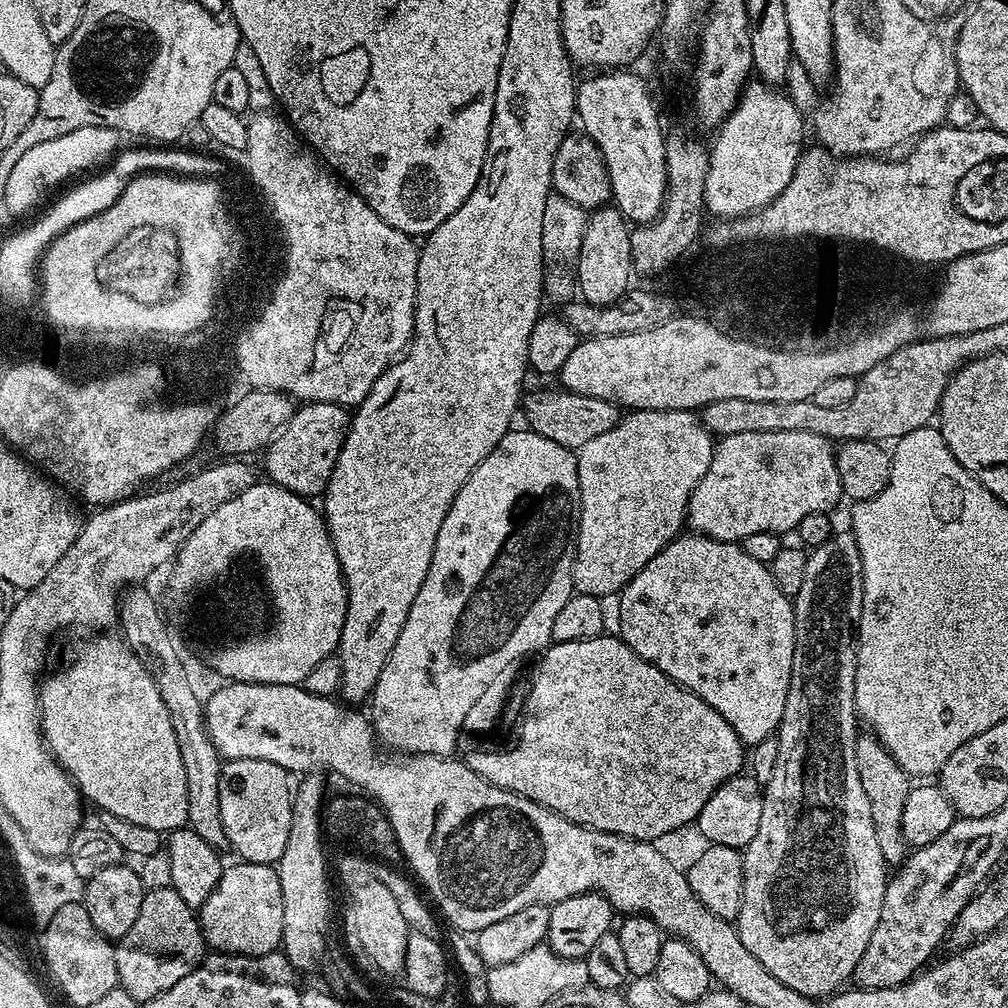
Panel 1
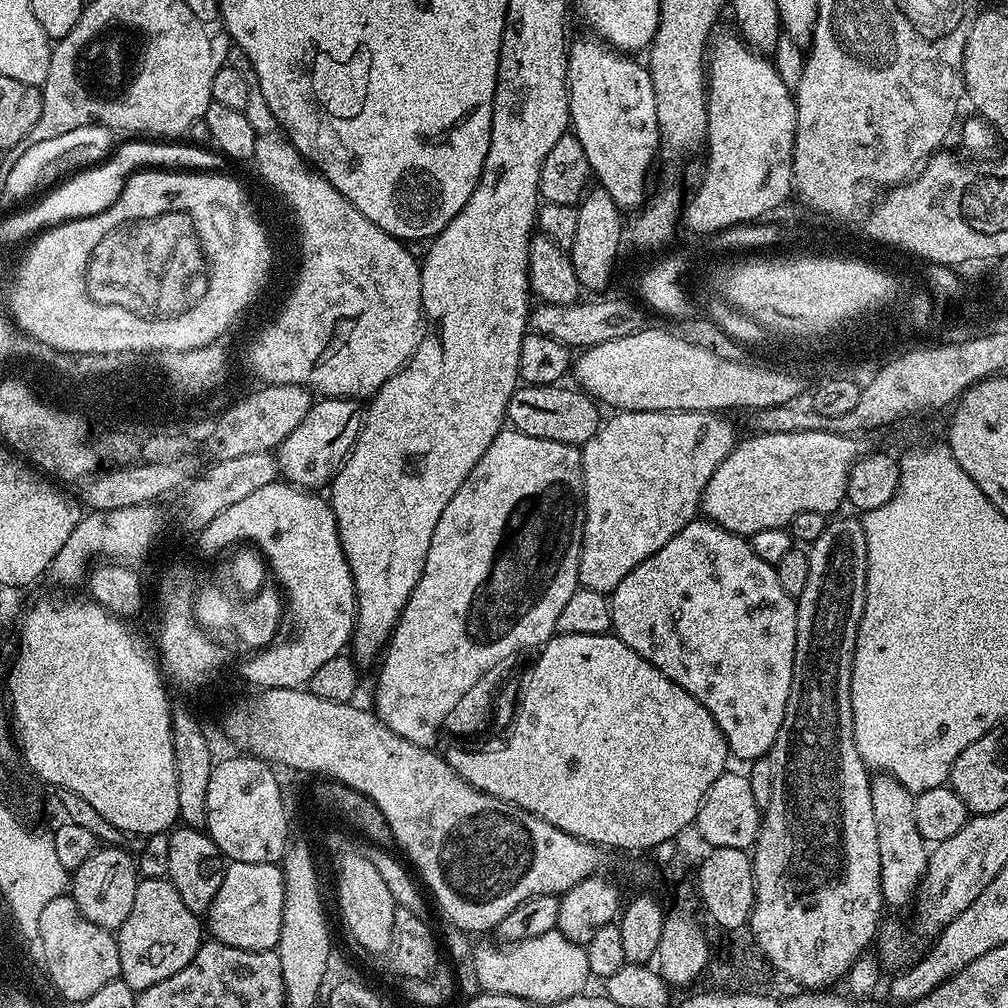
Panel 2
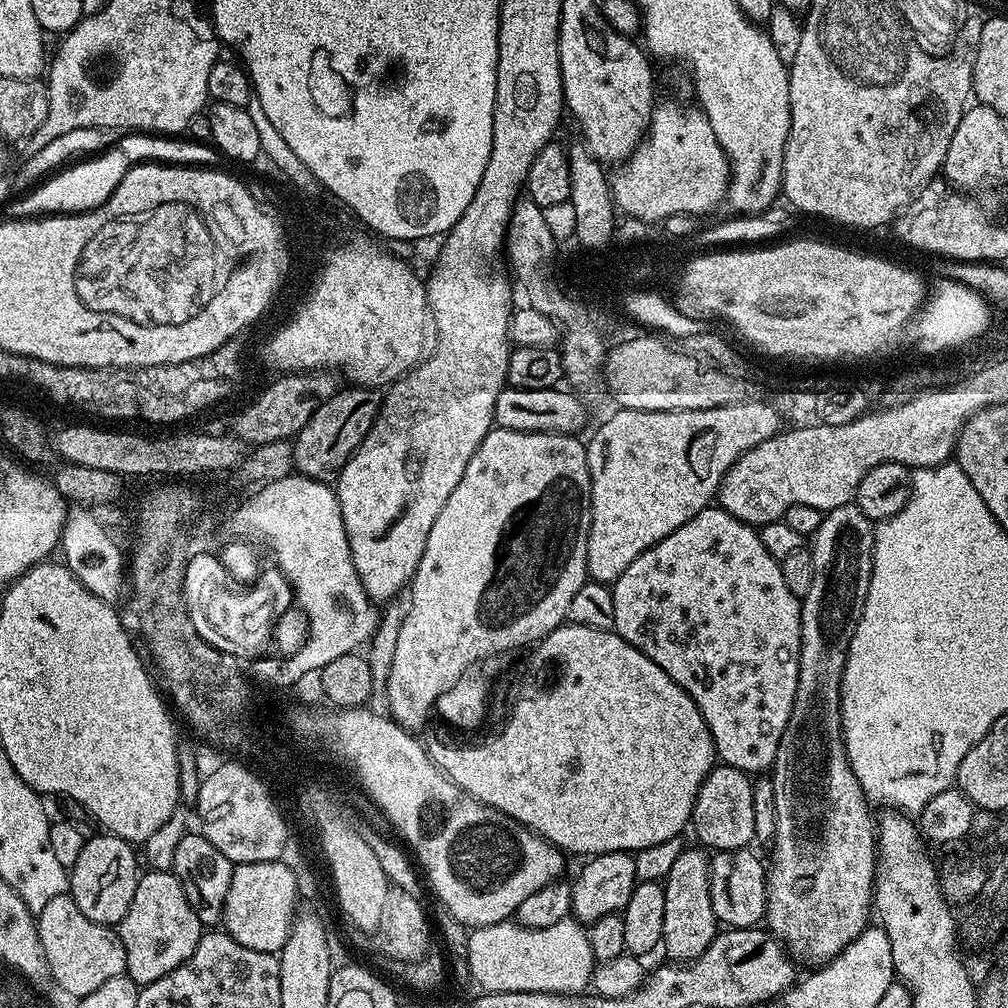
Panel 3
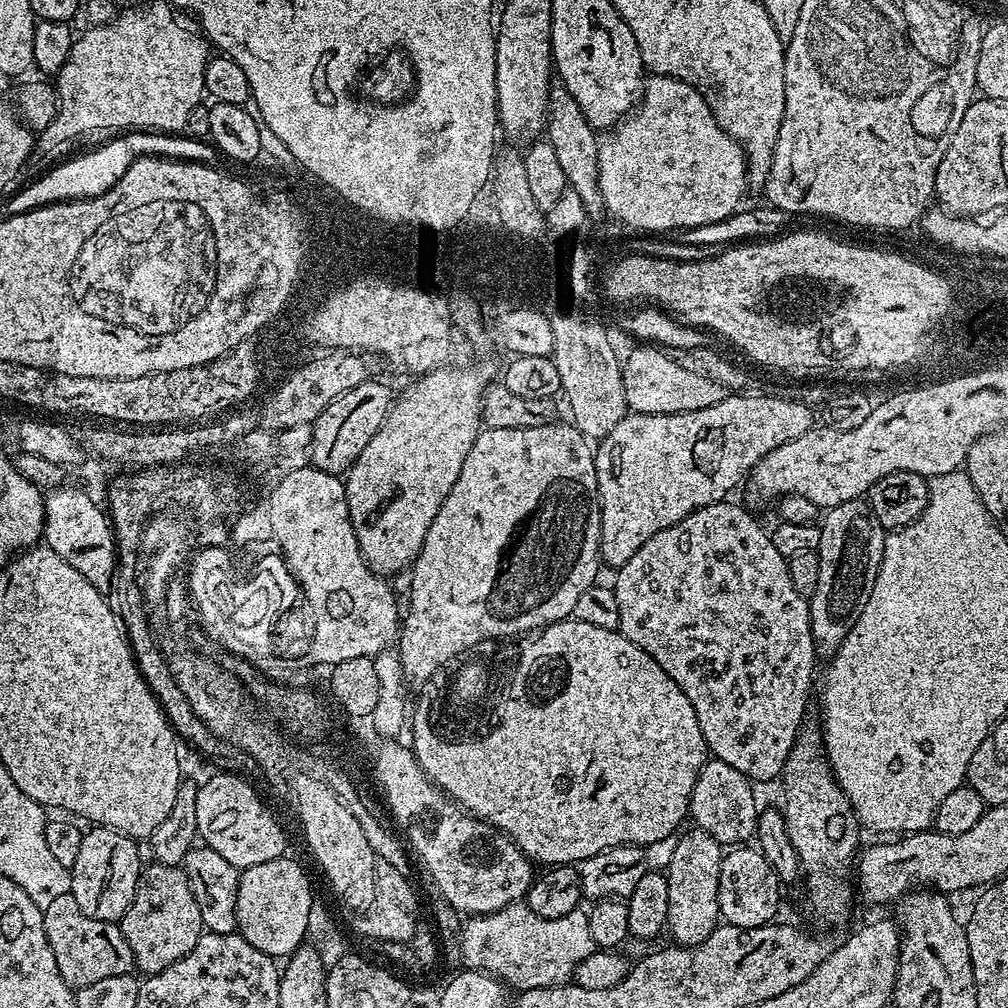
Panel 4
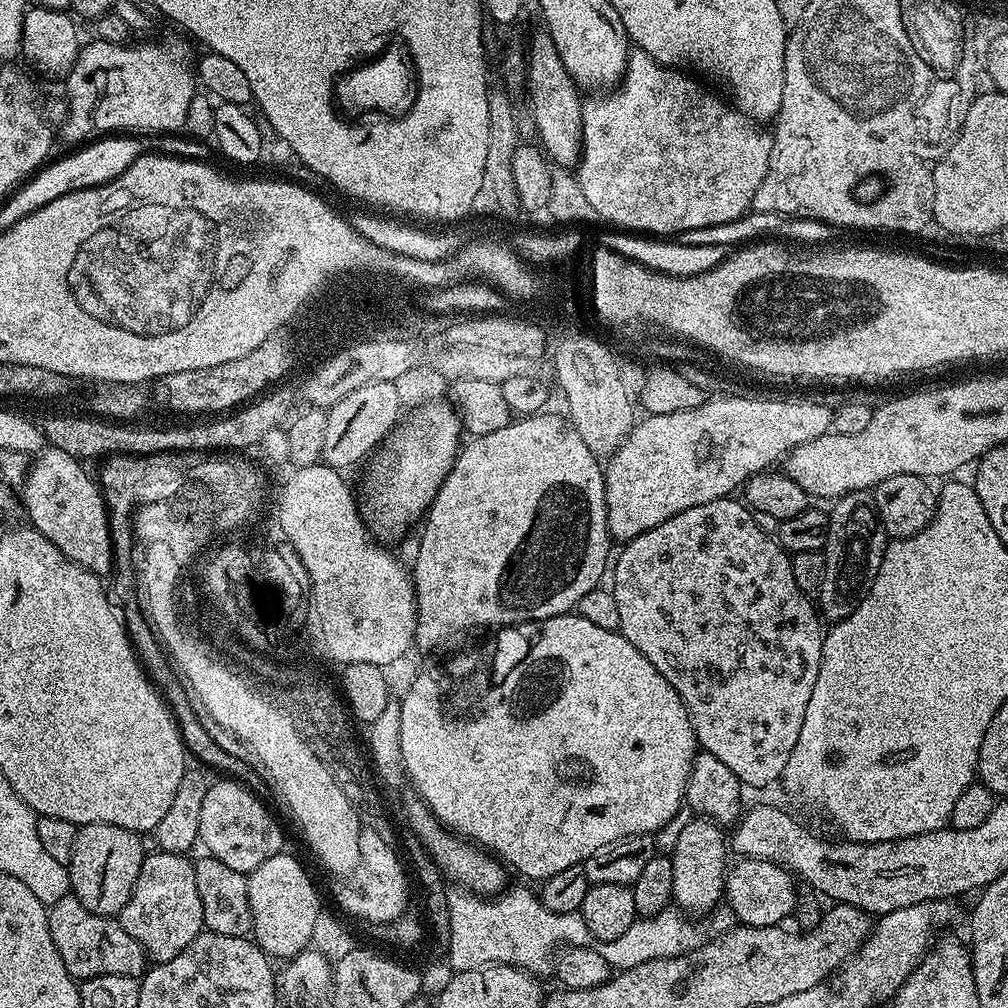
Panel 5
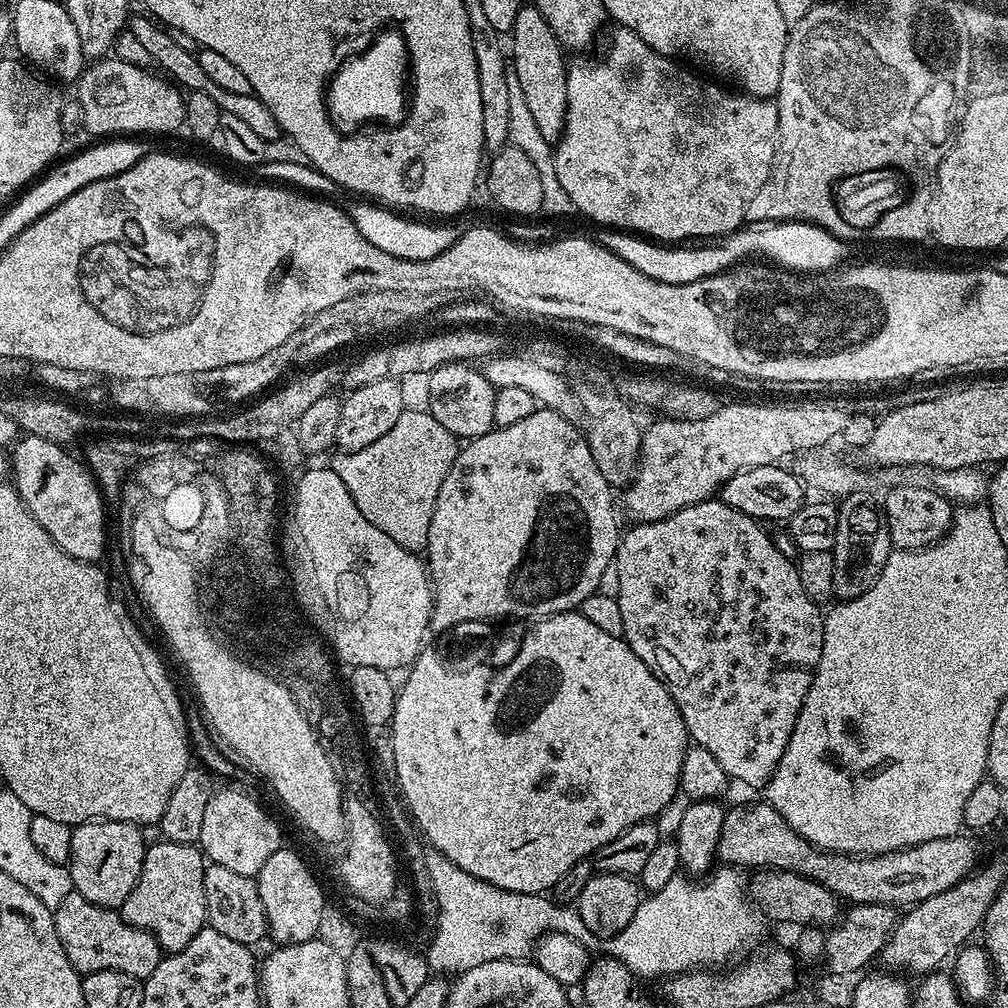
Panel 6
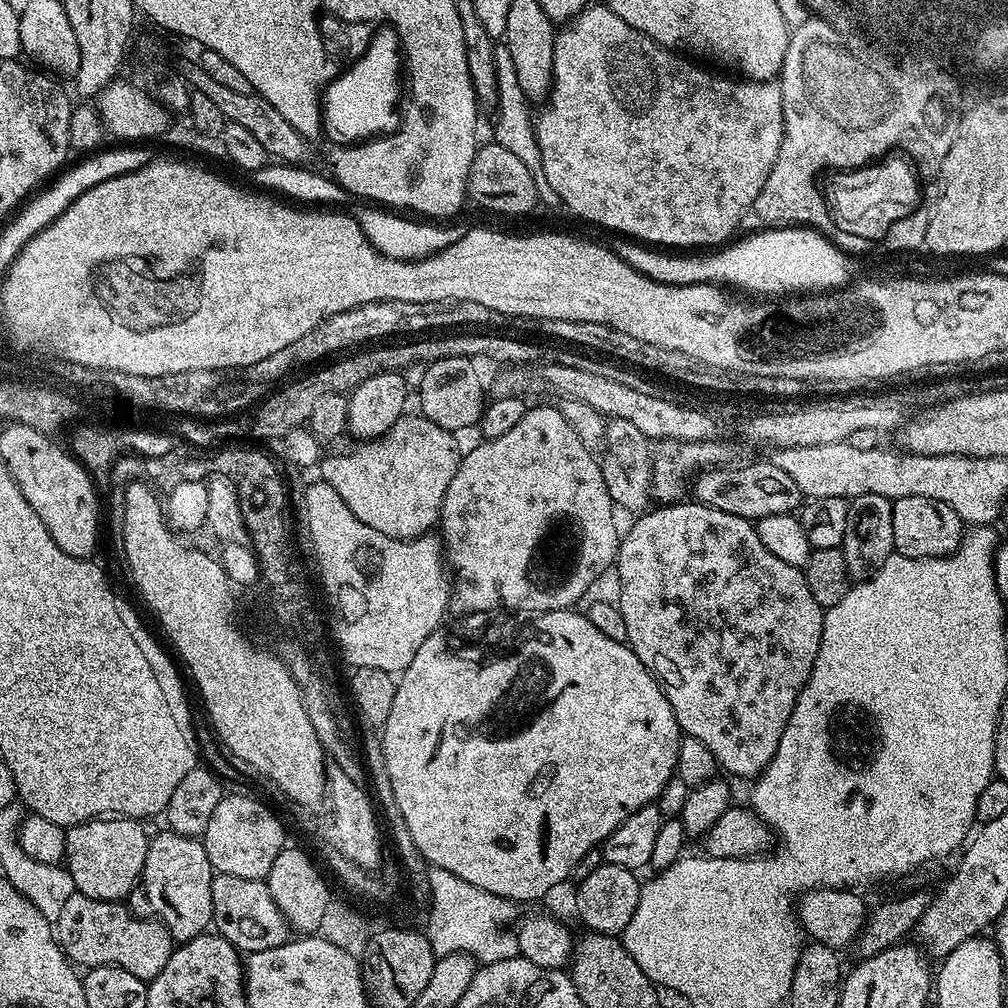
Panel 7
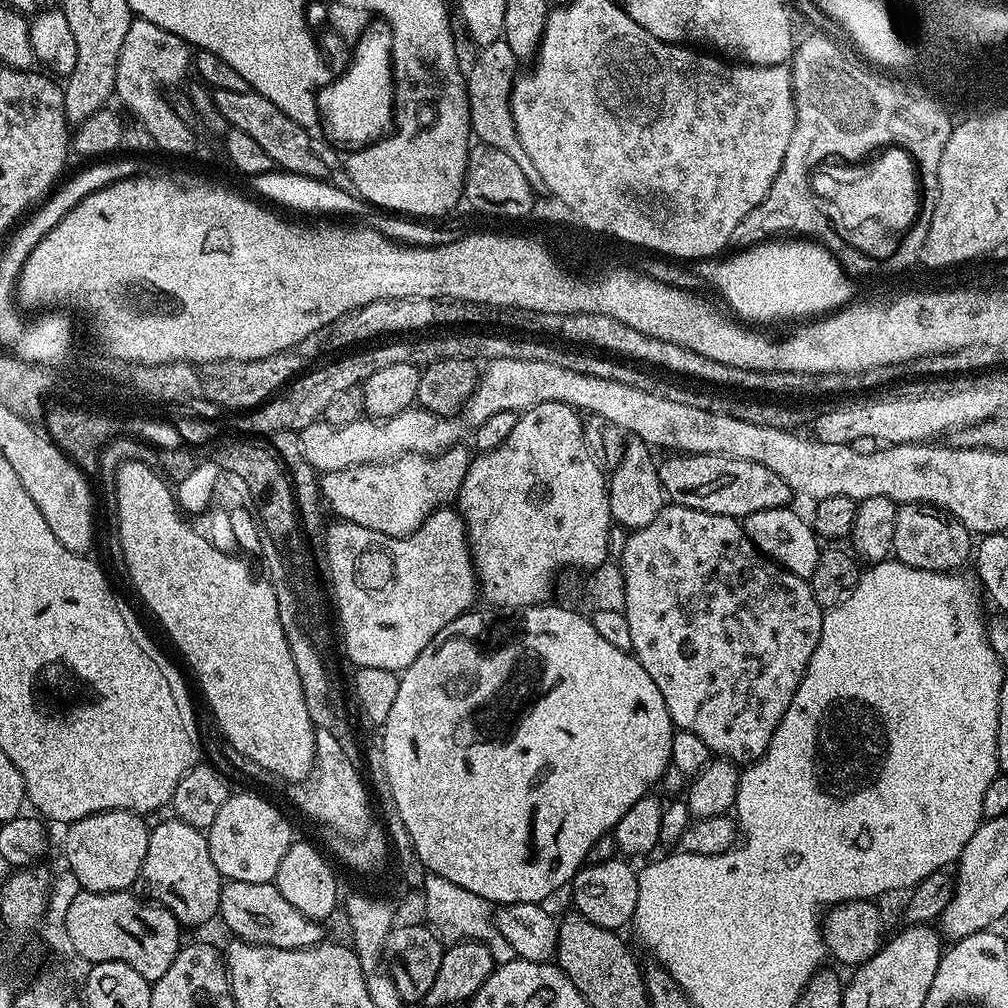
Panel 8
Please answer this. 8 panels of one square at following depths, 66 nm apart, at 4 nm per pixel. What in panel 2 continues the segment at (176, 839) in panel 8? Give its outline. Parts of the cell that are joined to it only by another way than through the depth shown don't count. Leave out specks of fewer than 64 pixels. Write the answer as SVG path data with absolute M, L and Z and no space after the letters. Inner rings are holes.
M141 879L136 886L130 918L126 918L126 922L122 922L115 933L120 963L119 979L139 994L178 974L198 954L202 943L200 928L202 932L201 917L189 910L186 902L182 902L182 894L178 894L171 880Z

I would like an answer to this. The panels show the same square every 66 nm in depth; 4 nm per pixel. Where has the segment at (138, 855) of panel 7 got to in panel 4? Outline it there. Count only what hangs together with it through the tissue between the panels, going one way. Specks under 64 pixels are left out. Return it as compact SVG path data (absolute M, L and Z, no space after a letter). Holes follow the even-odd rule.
M92 826L84 832L82 846L78 846L78 858L74 858L74 866L70 870L71 894L74 902L82 906L82 914L113 922L124 917L130 902L134 902L134 890L138 886L142 867L140 848L141 845L132 837L112 828Z

